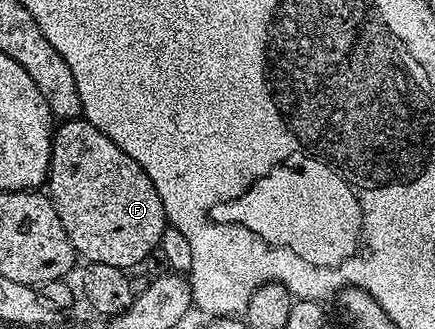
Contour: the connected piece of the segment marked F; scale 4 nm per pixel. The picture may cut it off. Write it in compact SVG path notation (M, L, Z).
M85 117L68 118L57 123L52 152L50 153L49 186L50 203L56 208L56 216L60 216L60 224L64 224L64 232L68 232L68 240L72 240L72 248L79 259L96 264L112 264L116 268L129 271L130 266L141 267L146 261L148 252L158 249L160 240L164 236L164 228L168 223L164 204L160 204L160 192L156 192L156 184L152 184L152 180L148 180L148 172L144 172L144 168L140 168L140 164L136 164L136 160L132 160L132 156L128 156L128 152L124 152L119 146L112 144L112 140L108 140L108 136L104 136L104 132L100 128L96 128L92 123L87 122Z

